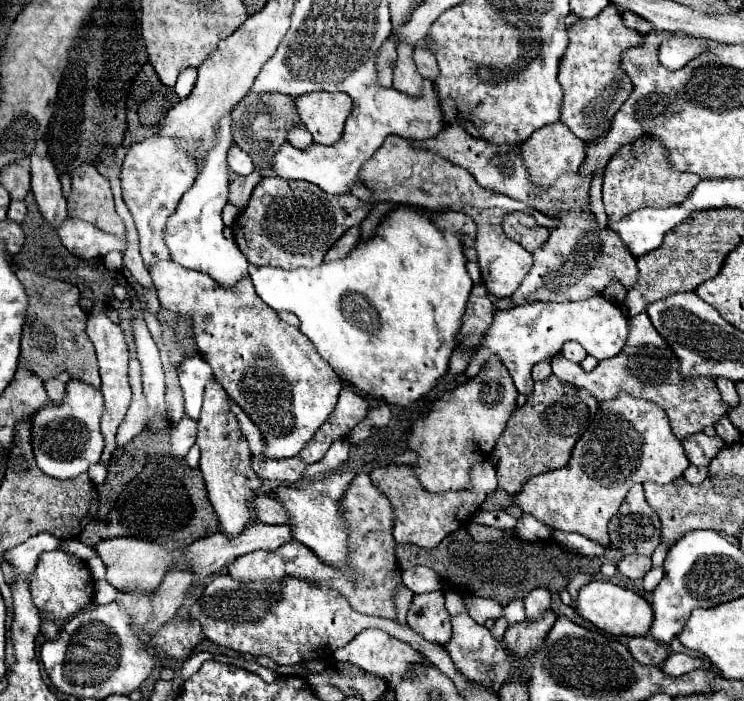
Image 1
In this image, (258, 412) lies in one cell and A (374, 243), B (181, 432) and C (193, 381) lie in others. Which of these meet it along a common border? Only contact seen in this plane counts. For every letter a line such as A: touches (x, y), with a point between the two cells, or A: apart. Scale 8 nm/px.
A: touches (317, 351)
B: apart
C: touches (209, 365)

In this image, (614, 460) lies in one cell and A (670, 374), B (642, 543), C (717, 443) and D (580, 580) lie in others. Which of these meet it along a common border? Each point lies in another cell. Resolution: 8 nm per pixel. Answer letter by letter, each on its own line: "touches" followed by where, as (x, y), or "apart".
A: touches (649, 401)
B: touches (618, 509)
C: touches (685, 453)
D: apart

